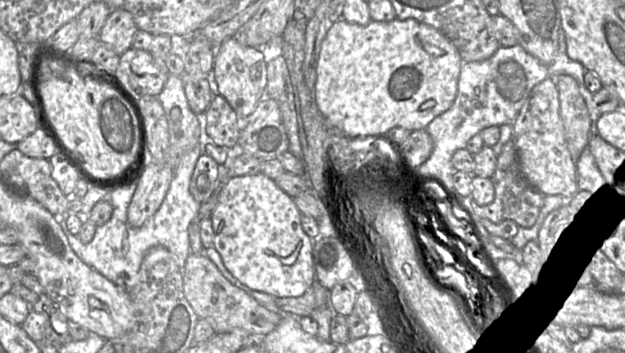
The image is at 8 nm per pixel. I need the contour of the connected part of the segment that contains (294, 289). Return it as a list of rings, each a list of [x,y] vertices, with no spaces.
[[[259,173],[230,178],[210,216],[214,247],[226,269],[252,290],[275,298],[300,297],[314,281],[313,240],[301,227],[293,198]]]

